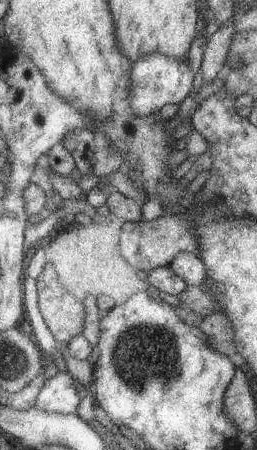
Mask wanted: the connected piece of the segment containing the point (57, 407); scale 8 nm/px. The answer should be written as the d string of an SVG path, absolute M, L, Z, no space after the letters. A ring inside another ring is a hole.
M67 371L47 379L40 388L35 407L50 413L77 413L80 402L75 386L77 381L77 378Z

